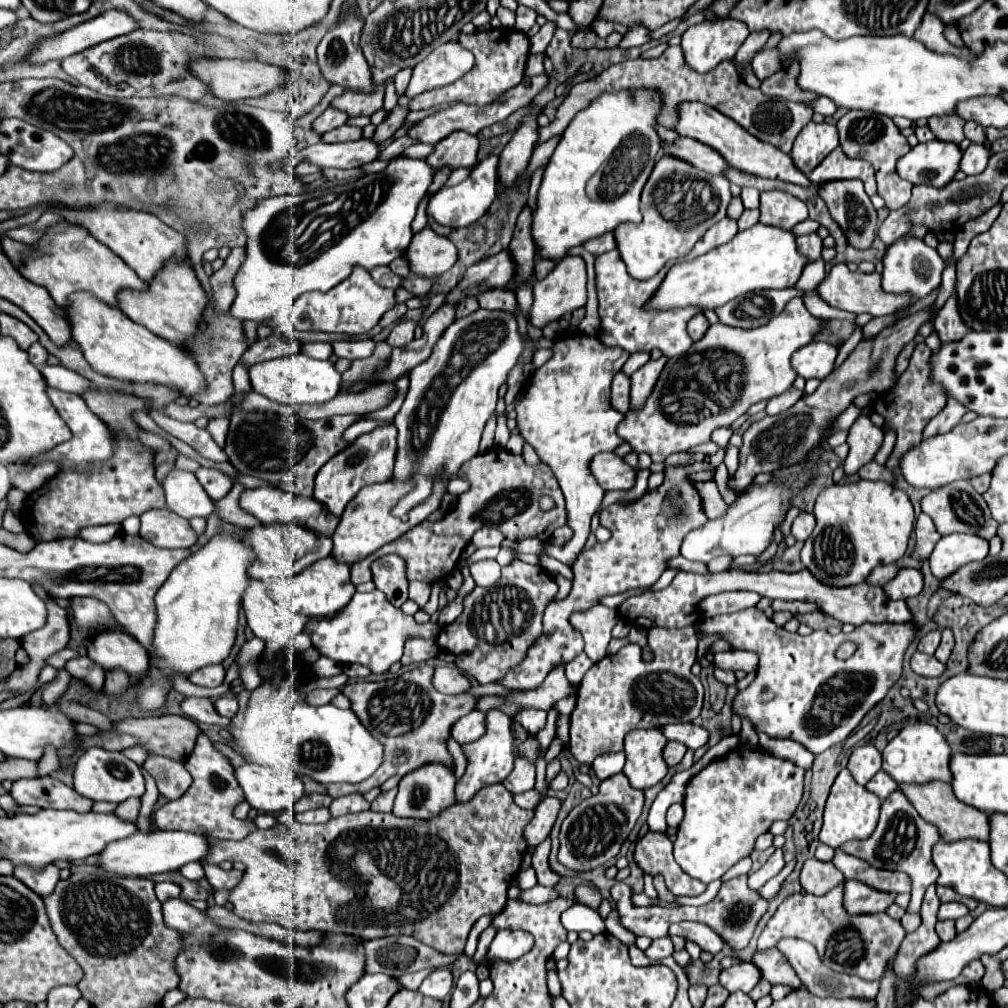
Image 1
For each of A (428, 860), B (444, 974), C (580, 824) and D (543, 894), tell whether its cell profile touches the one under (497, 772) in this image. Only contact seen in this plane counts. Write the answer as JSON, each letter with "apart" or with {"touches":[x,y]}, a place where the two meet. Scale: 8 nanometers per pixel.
{"A":{"touches":[479,789]},"B":"apart","C":"apart","D":"apart"}

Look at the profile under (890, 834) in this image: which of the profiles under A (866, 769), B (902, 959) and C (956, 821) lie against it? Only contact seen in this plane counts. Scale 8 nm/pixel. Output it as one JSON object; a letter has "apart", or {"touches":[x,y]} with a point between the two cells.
{"A":"apart","B":{"touches":[925,892]},"C":{"touches":[919,813]}}

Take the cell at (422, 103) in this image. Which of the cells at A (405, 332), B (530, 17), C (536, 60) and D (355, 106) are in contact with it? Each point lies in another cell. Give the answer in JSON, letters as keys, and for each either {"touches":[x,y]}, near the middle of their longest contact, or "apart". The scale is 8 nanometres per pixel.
{"A":"apart","B":{"touches":[520,31]},"C":{"touches":[526,64]},"D":"apart"}

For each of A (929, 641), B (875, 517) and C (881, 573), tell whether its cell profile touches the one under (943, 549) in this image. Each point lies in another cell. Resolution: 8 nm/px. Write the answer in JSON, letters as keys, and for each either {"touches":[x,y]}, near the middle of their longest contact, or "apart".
{"A":"apart","B":"apart","C":"apart"}

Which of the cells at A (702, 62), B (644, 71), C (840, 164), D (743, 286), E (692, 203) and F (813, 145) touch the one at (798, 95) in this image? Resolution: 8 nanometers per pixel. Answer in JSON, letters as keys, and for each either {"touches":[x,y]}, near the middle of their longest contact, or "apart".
{"A":"apart","B":{"touches":[782,97]},"C":"apart","D":"apart","E":"apart","F":"apart"}

